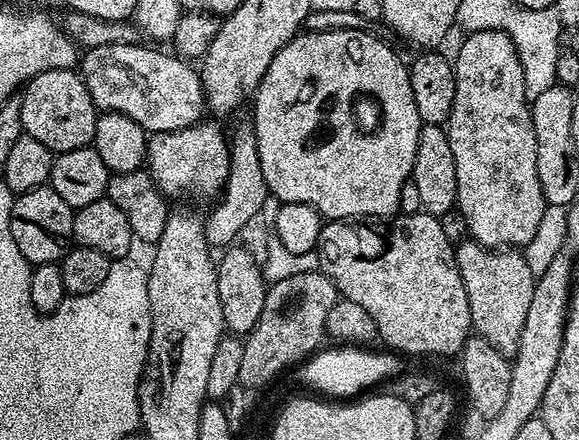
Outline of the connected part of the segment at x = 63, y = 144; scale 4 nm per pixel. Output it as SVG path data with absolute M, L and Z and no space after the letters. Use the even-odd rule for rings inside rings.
M51 70L34 76L19 95L24 133L42 140L56 154L93 145L98 111L83 77L76 70Z

